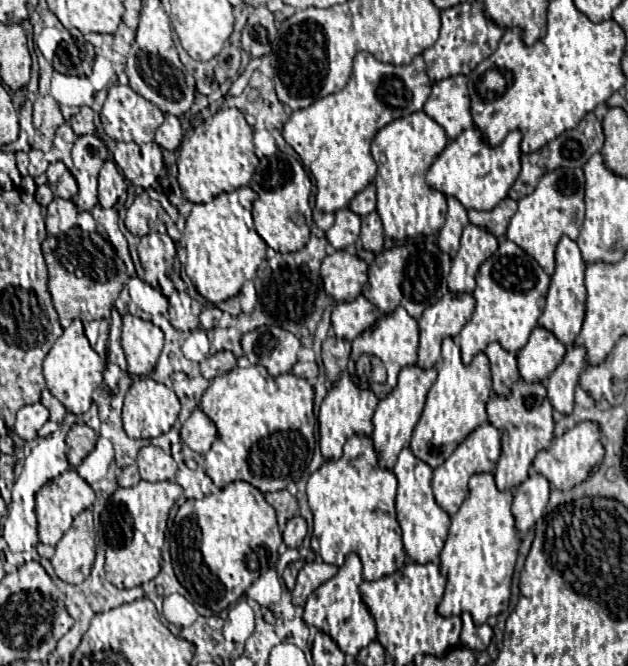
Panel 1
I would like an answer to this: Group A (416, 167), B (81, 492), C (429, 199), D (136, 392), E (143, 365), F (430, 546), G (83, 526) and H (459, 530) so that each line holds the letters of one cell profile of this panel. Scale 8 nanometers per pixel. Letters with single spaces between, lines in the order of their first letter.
A C
B
D
E
F
G
H

